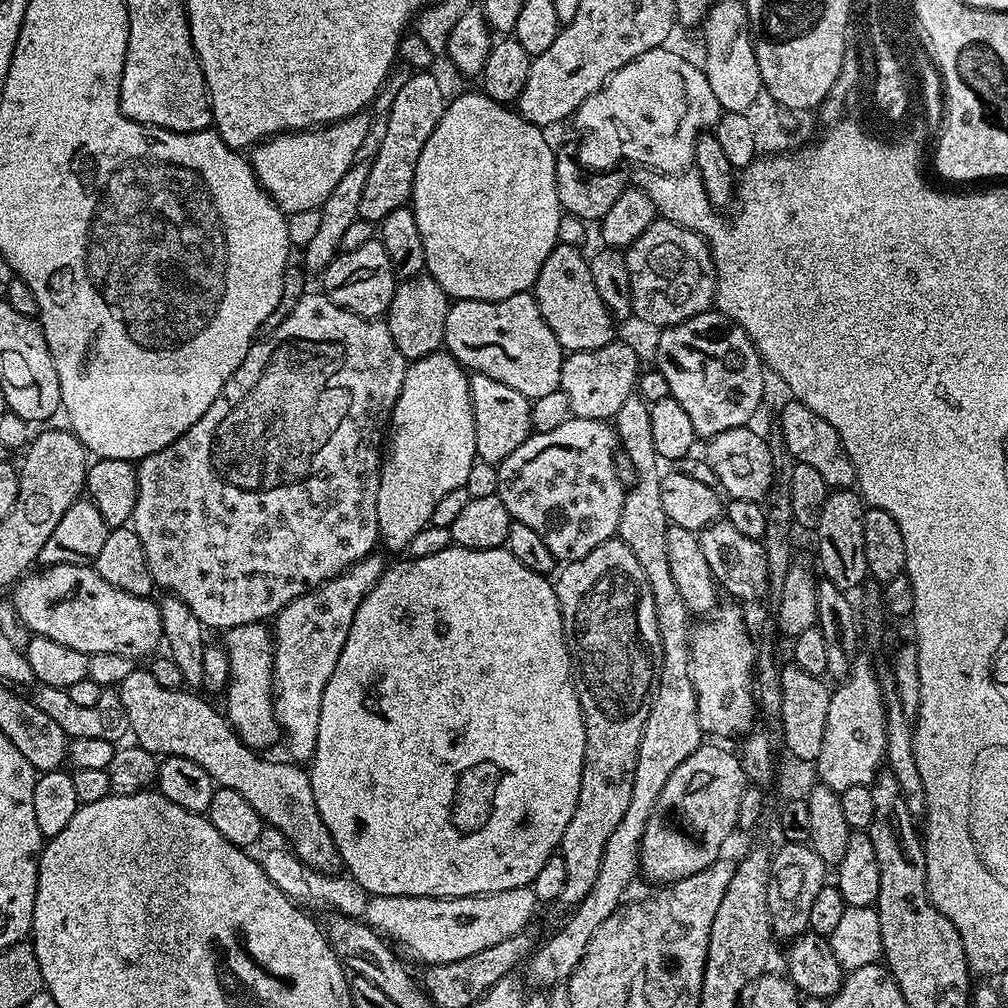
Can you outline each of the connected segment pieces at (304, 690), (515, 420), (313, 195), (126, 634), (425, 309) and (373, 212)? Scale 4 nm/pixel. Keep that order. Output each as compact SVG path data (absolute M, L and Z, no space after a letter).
M373 554L354 562L348 571L333 580L318 586L313 592L294 598L294 602L286 605L274 617L274 647L272 649L272 686L276 706L276 721L280 723L282 744L288 747L293 761L311 761L318 742L318 714L322 714L322 690L326 690L326 682L330 682L330 674L334 674L334 666L338 666L338 654L342 654L342 646L346 646L346 634L350 634L350 622L354 622L354 614L358 614L358 606L362 606L362 598L374 590L378 578L384 573L386 561L379 554Z
M479 374L469 375L468 390L474 414L476 455L481 461L492 464L491 466L499 466L532 435L532 401L527 396L518 394L518 390L511 386L505 386L503 382L494 382L494 378L486 378Z
M363 111L357 116L349 116L347 120L338 120L335 124L325 124L302 132L281 132L278 136L263 140L250 152L254 174L262 176L262 182L266 180L288 190L296 186L288 180L302 180L302 204L319 207L326 202L326 198L330 198L342 174L346 174L346 170L357 163L356 151L367 142L368 131L372 128L368 115L367 111Z
M61 562L59 564L49 564L41 567L39 570L40 576L32 576L33 574L25 574L20 577L18 583L11 589L10 601L14 608L16 608L22 624L29 629L32 634L37 636L45 636L54 642L62 642L62 646L70 646L74 650L82 650L89 654L97 652L98 654L122 654L123 656L130 656L139 658L144 656L147 652L155 653L156 647L161 647L162 637L164 631L162 630L162 618L160 617L160 605L155 599L147 596L135 596L134 594L126 594L126 590L118 590L114 586L110 586L110 582L106 582L106 578L102 578L96 573L95 567L88 568L84 562Z
M421 274L397 283L394 298L386 313L386 323L390 338L394 338L394 346L405 360L411 362L428 356L431 352L441 351L449 307L450 298L433 276Z
M428 70L413 71L413 76L392 96L392 105L388 108L388 121L384 124L384 137L376 148L376 157L368 164L362 202L358 202L361 220L382 221L386 214L405 207L412 199L418 154L422 154L426 138L434 134L434 126L438 126L446 107L444 88L431 74Z

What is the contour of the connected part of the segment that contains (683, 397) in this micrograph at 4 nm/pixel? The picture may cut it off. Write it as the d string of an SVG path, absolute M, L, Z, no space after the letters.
M709 310L697 312L688 320L663 329L656 340L655 367L659 368L662 378L666 378L669 396L674 397L678 406L686 410L697 437L711 438L726 430L743 428L756 411L761 411L763 402L763 374L765 365L754 342L729 316Z

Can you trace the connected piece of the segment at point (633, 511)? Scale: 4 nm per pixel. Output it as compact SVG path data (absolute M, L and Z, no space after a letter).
M638 394L628 396L614 417L614 427L622 454L630 459L636 475L633 484L628 486L623 493L620 502L620 521L616 530L618 539L626 542L626 546L630 546L630 550L634 553L634 558L638 558L638 566L642 566L642 570L646 573L646 582L650 582L650 594L654 594L654 614L658 614L658 638L660 639L658 675L654 681L654 691L648 705L648 717L642 730L642 742L638 746L638 762L634 766L634 787L630 789L630 806L626 806L626 814L622 814L622 822L618 822L614 834L610 834L609 840L606 841L606 850L602 850L602 866L598 866L598 878L594 878L594 886L590 890L590 894L586 894L586 898L581 904L575 905L573 912L576 913L569 918L568 925L558 929L545 944L543 941L527 961L529 982L537 984L538 987L544 988L543 990L551 989L553 984L567 981L572 971L578 966L582 954L586 954L586 946L590 946L590 938L594 938L594 930L598 930L598 926L602 926L602 922L606 922L606 918L610 918L610 914L614 914L617 908L621 907L628 883L638 876L642 834L646 830L646 822L658 802L658 794L662 794L662 786L666 786L670 774L674 774L674 770L678 770L678 766L682 766L682 762L686 762L686 758L690 758L690 754L694 754L694 750L702 743L698 702L695 698L694 683L690 678L690 662L688 661L691 650L690 623L688 624L690 613L686 602L682 602L682 594L678 594L678 585L670 574L670 562L666 559L666 530L669 523L662 510L662 498L660 497L662 461L660 455L654 450L654 438L650 435L650 405Z

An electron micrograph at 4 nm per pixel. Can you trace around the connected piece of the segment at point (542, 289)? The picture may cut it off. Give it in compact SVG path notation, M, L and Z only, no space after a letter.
M557 243L556 248L550 250L546 262L542 262L542 270L538 270L534 285L538 310L542 310L546 326L554 330L554 338L558 338L565 353L598 350L614 340L614 318L602 302L602 294L598 294L594 278L590 278L589 257L580 251L577 245Z

